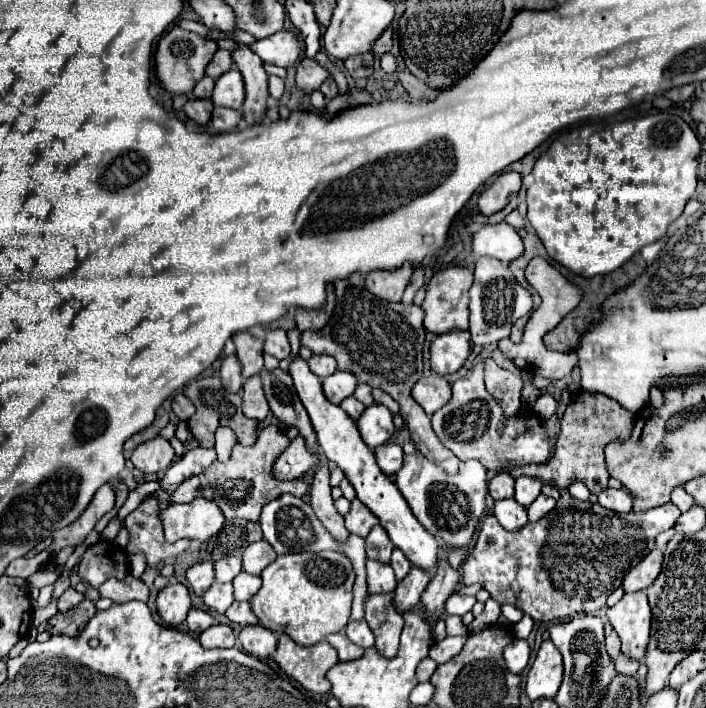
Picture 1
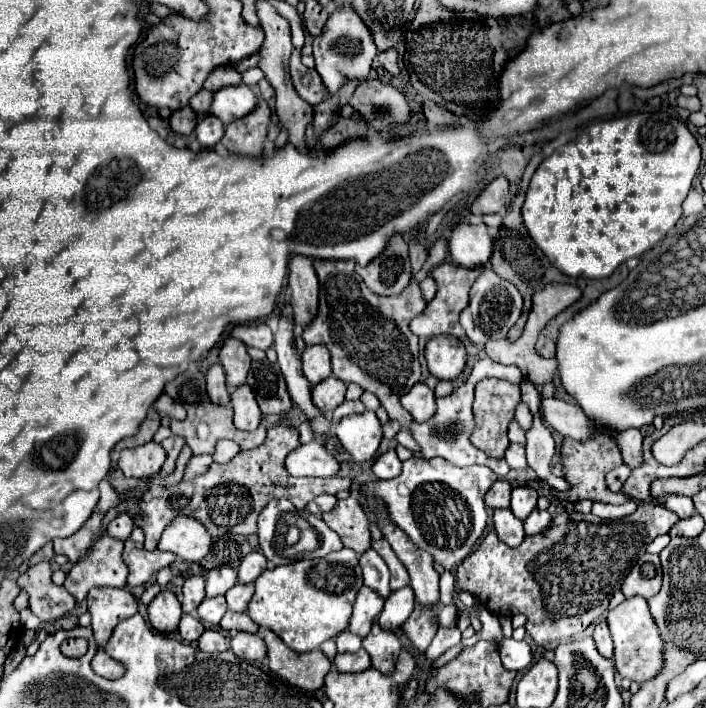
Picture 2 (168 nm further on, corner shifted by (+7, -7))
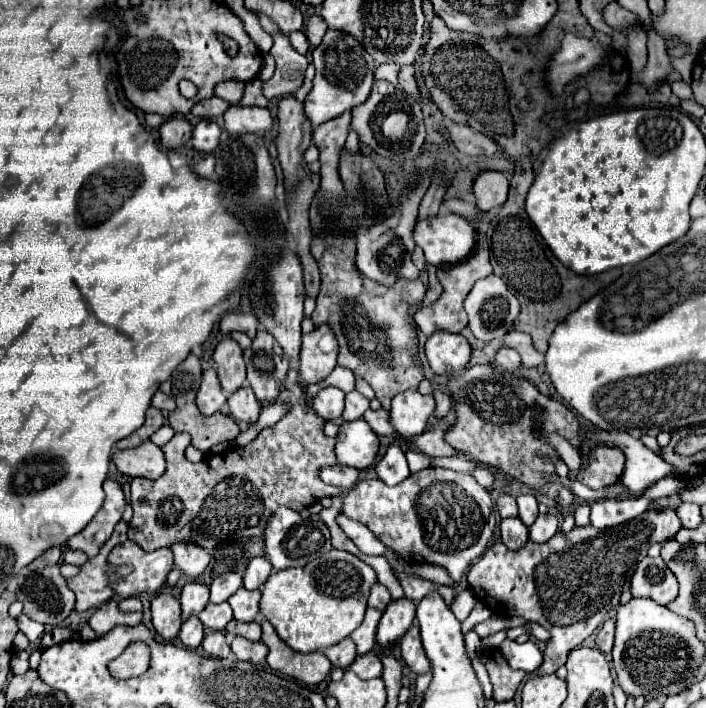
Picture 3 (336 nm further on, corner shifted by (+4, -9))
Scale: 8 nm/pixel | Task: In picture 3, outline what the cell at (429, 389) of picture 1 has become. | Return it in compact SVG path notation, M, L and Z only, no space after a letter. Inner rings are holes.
M408 389L392 399L390 423L404 437L418 435L426 429L434 409L436 401L432 395L422 395L418 389Z

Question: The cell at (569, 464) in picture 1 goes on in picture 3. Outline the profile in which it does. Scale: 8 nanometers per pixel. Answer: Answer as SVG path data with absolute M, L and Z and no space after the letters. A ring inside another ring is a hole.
M604 445L594 447L588 453L586 465L578 471L576 481L590 489L604 489L616 485L624 471L624 455L620 449L610 449Z

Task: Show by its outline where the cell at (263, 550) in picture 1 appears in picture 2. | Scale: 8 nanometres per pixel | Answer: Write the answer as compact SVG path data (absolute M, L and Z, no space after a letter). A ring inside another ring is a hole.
M249 553L239 565L239 583L253 583L267 569L267 559L263 553Z

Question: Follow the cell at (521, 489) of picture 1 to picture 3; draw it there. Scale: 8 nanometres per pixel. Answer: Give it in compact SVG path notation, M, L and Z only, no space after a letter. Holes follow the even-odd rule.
M532 493L518 495L518 507L520 507L518 517L522 519L524 525L530 527L534 523L534 519L538 517L538 501L536 501L536 497Z

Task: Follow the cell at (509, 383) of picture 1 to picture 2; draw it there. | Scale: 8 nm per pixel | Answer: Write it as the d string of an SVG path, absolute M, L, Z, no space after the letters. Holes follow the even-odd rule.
M483 379L475 385L475 401L473 401L475 429L469 437L469 441L477 449L487 453L491 459L503 459L503 455L509 447L507 429L509 429L509 423L513 421L513 413L515 413L515 407L519 405L519 401L521 401L521 389L519 389L519 385L513 385L509 381ZM495 421L509 421L509 423L495 423Z

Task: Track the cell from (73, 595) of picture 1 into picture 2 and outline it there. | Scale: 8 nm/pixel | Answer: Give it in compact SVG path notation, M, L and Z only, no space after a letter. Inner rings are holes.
M49 561L29 567L19 575L17 585L29 593L29 609L43 623L57 621L75 607L75 597L65 587L57 587L51 581Z

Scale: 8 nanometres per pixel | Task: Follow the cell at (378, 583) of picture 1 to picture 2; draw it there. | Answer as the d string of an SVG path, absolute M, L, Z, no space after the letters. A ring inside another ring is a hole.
M363 587L359 591L355 607L353 607L353 617L351 617L351 623L349 623L349 631L363 639L369 633L373 621L379 617L381 609L383 609L383 599L379 595L375 595L369 587Z

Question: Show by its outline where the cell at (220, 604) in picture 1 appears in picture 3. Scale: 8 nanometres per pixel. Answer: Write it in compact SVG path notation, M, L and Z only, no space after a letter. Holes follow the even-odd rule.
M208 603L206 609L198 615L198 619L202 621L204 627L222 631L232 619L232 609L228 603Z

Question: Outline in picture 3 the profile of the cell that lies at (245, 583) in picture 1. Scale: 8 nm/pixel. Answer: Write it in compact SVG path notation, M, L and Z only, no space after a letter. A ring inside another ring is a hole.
M238 589L238 593L234 593L228 599L236 621L254 621L258 615L258 601L260 591L248 591L248 589Z

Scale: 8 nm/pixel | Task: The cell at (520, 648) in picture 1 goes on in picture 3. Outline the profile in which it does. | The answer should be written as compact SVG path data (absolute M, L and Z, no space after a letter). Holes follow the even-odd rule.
M504 639L500 651L512 669L522 669L532 673L542 665L542 651L534 641L526 641L520 645L516 641Z

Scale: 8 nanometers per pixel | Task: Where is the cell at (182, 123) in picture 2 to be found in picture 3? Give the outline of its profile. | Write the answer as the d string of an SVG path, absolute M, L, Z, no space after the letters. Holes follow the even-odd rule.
M170 117L160 127L160 143L170 149L184 147L192 137L192 125L186 117Z

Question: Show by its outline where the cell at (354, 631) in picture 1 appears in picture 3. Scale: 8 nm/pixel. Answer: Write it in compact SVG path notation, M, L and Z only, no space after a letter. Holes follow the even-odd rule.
M346 637L346 639L342 639L340 643L328 647L328 649L324 651L324 655L332 661L334 667L342 667L342 669L346 669L346 667L352 665L352 661L356 659L358 653L356 653L356 645L354 645L354 641L352 641L350 637Z

